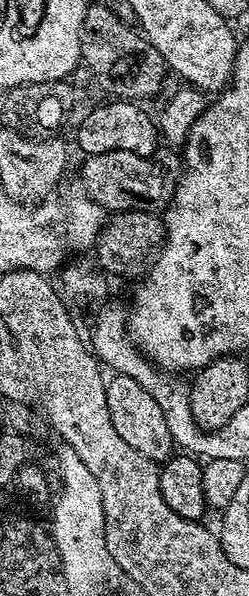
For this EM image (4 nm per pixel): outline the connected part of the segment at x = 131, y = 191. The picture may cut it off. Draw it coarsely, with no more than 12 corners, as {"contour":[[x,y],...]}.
{"contour":[[159,148],[89,154],[85,196],[103,211],[165,210],[183,158]]}

